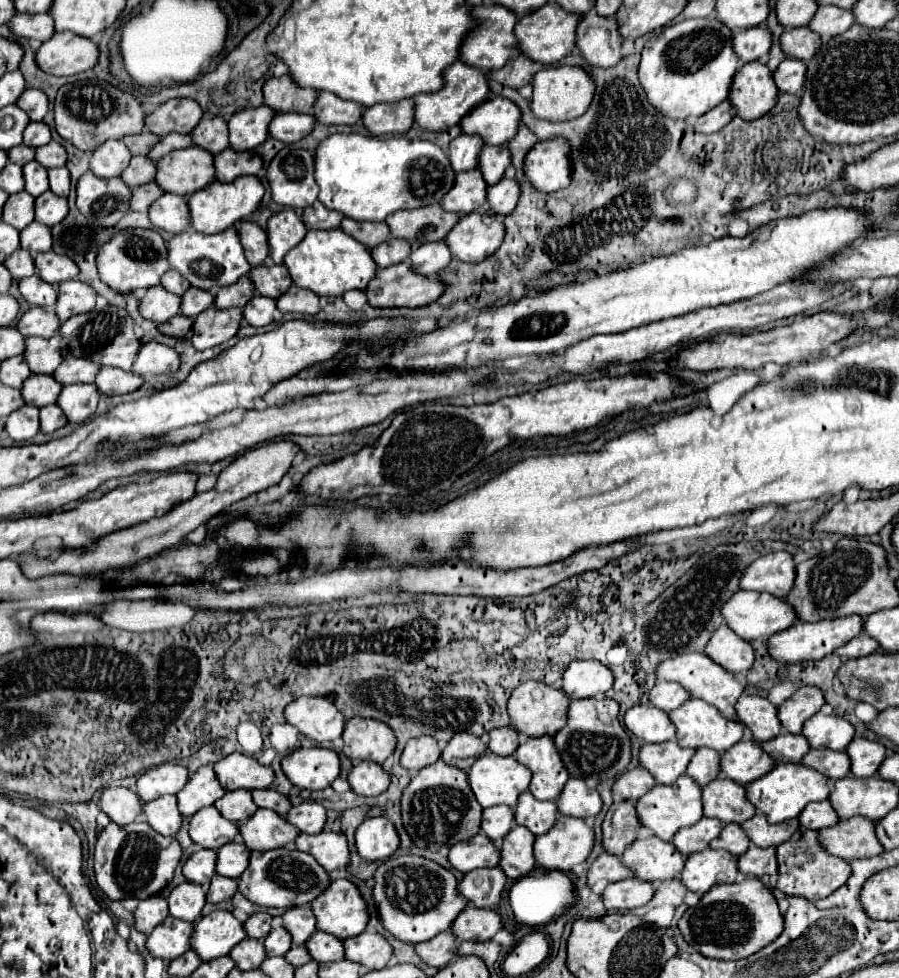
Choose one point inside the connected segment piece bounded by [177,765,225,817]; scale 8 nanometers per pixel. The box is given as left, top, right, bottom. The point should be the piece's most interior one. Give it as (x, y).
(202, 789)

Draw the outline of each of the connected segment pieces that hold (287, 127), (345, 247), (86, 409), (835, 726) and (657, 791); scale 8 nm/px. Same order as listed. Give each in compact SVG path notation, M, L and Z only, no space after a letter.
M275 113L273 121L269 123L269 137L283 141L283 143L295 143L311 133L315 125L313 115L303 113Z
M341 229L307 231L305 239L285 255L283 263L297 287L325 297L341 297L345 291L365 289L377 273L377 265L371 259L369 249Z
M93 383L65 385L57 399L57 405L61 407L71 425L81 425L87 419L91 419L97 409L97 403L99 403L99 391Z
M815 713L803 725L801 735L807 739L809 747L813 747L813 749L845 751L845 747L851 743L851 739L855 735L855 729L843 717Z
M681 775L675 783L671 785L655 785L647 795L643 795L635 803L635 811L639 817L641 827L651 829L659 839L671 841L671 837L687 825L695 825L703 817L703 805L701 805L701 787L689 777Z

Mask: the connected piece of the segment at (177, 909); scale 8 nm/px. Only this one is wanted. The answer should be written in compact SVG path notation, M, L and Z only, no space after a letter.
M181 883L169 893L169 915L195 923L205 905L205 891L195 883Z

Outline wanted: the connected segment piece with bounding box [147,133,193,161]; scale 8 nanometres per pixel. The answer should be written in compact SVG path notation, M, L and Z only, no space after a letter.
M171 133L171 135L165 135L165 137L147 153L147 157L155 161L155 159L161 159L163 155L167 155L167 153L171 153L171 151L175 151L175 149L185 149L185 147L189 147L189 145L193 145L193 141L191 141L189 135Z

